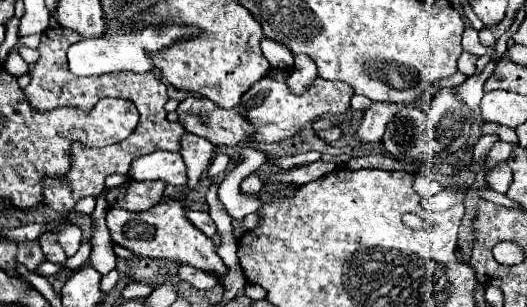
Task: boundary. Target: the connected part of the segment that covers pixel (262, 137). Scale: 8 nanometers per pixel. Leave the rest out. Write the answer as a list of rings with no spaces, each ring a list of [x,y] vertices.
[[[270,69],[260,81],[256,81],[244,95],[238,105],[238,111],[248,117],[252,125],[256,125],[256,135],[252,137],[256,143],[276,143],[300,133],[306,125],[322,115],[344,115],[350,109],[350,99],[354,89],[342,81],[328,81],[316,77],[314,83],[302,93],[294,95],[286,85],[290,77],[290,69]]]

